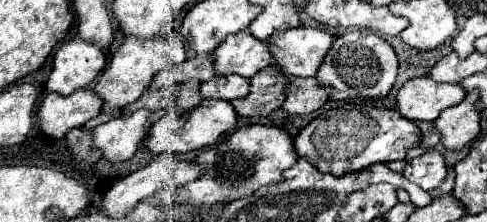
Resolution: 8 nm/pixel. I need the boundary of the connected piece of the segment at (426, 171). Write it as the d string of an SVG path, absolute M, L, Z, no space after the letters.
M431 150L419 158L409 160L403 170L403 176L409 182L421 186L423 190L433 190L433 188L441 186L447 176L443 154L439 150Z

